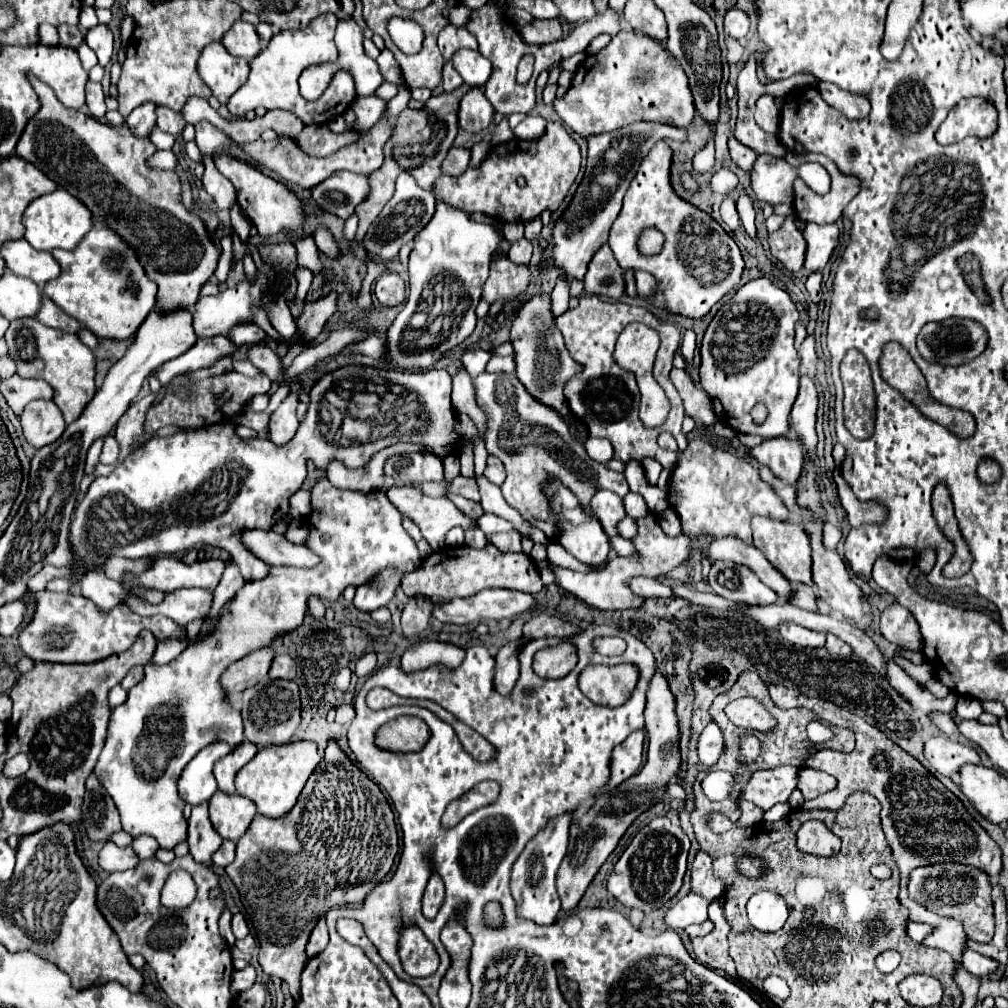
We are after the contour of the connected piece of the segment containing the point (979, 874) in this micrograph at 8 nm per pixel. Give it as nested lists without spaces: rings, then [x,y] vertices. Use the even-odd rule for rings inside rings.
[[[940,863],[940,865],[926,865],[918,867],[910,873],[908,893],[910,899],[924,905],[930,911],[936,911],[942,917],[952,917],[964,925],[968,939],[978,943],[988,943],[994,935],[994,913],[992,913],[992,899],[990,899],[990,883],[988,875],[970,865],[958,863]]]

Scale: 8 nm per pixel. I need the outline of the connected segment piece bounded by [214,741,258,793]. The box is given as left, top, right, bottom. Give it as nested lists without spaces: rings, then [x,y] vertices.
[[[240,743],[240,747],[234,747],[226,757],[218,759],[214,763],[214,777],[218,781],[218,789],[224,793],[236,793],[234,789],[234,777],[236,773],[258,753],[258,747],[254,743]]]

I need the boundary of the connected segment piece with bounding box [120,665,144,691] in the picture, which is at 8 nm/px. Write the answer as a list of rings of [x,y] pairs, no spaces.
[[[136,665],[136,667],[132,667],[132,671],[128,671],[128,675],[124,677],[124,681],[122,681],[120,685],[128,691],[128,689],[132,689],[136,683],[140,683],[142,677],[144,677],[144,671],[142,671],[140,665]]]

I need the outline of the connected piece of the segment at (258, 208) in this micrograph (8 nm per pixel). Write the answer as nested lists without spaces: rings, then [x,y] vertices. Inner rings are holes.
[[[216,157],[214,159],[218,171],[232,181],[232,185],[236,187],[238,191],[238,205],[242,207],[244,215],[256,225],[258,229],[258,235],[264,237],[270,237],[274,233],[280,233],[280,231],[286,231],[294,237],[302,237],[306,235],[304,231],[304,215],[302,215],[302,209],[300,209],[300,201],[298,197],[286,187],[282,185],[280,181],[272,179],[272,177],[266,177],[262,175],[256,167],[252,165],[246,165],[242,161],[236,161],[232,157]]]

